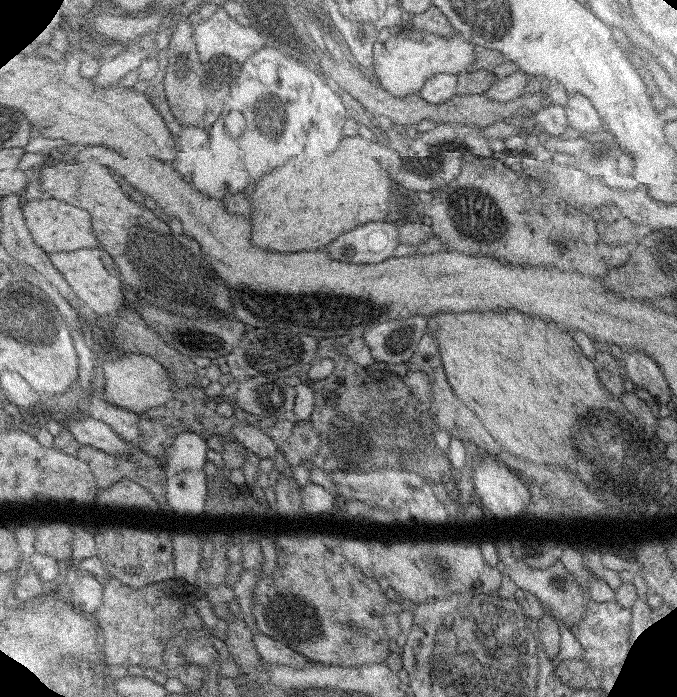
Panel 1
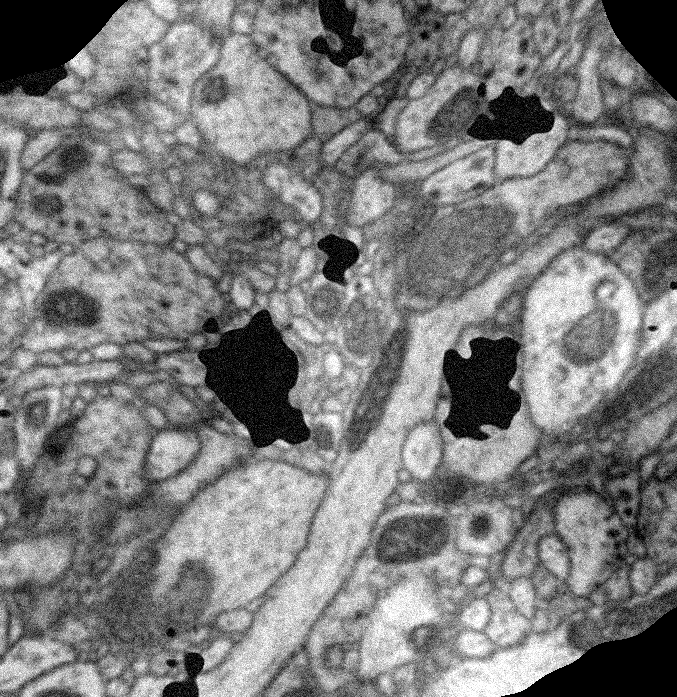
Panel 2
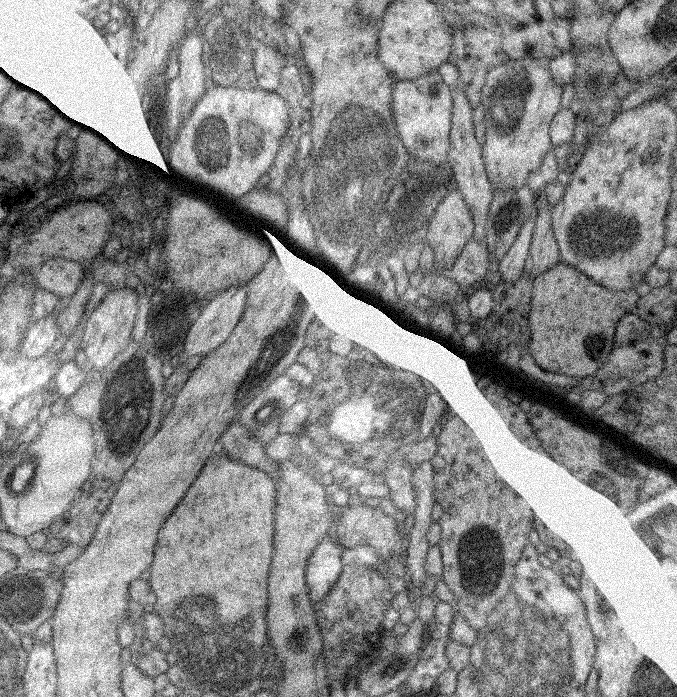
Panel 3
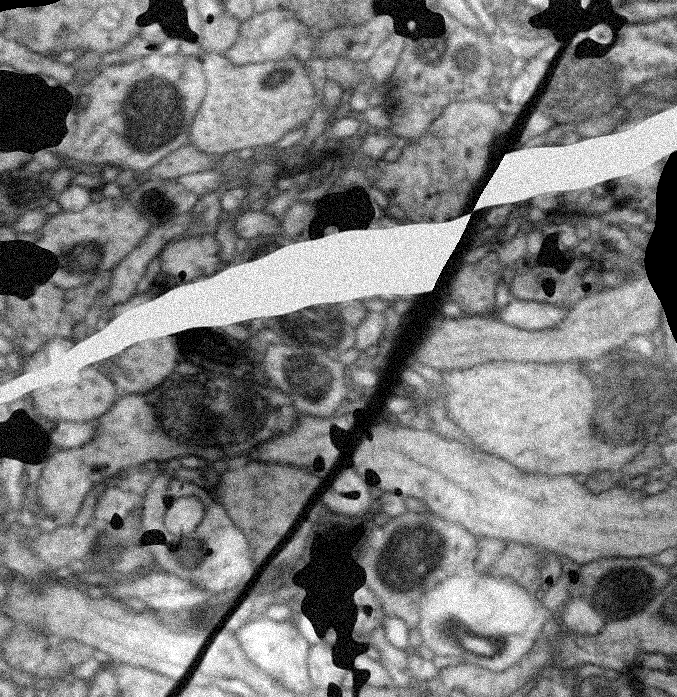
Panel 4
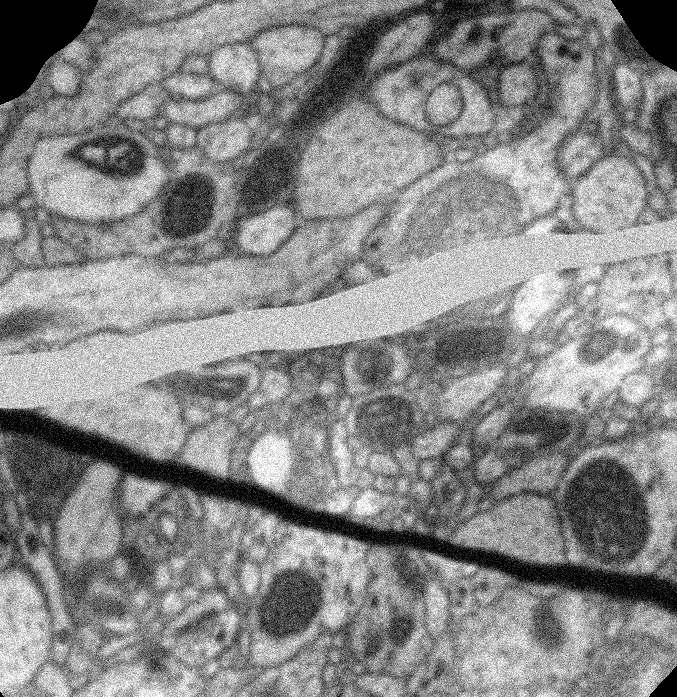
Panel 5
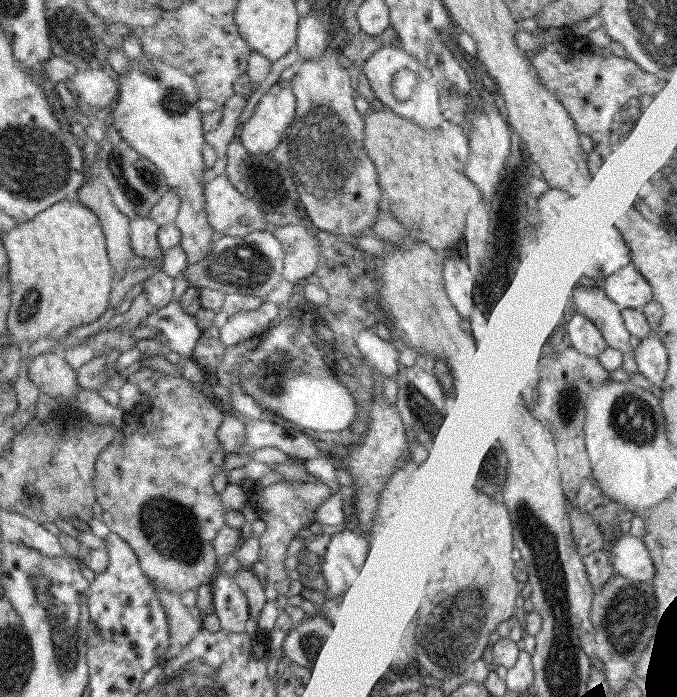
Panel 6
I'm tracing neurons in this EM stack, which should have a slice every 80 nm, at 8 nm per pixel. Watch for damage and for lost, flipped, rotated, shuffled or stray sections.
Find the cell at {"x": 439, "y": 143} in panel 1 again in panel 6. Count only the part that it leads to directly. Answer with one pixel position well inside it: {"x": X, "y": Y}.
{"x": 586, "y": 339}

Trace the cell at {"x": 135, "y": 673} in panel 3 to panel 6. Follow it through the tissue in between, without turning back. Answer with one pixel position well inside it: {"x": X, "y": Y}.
{"x": 520, "y": 677}

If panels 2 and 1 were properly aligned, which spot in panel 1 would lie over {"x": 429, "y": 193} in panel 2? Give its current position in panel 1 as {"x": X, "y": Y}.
{"x": 117, "y": 306}

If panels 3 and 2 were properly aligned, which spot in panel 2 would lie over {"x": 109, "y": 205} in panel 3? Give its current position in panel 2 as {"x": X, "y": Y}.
{"x": 581, "y": 478}

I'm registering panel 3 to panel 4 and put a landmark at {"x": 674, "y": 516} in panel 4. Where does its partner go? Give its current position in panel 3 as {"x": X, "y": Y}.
{"x": 86, "y": 654}

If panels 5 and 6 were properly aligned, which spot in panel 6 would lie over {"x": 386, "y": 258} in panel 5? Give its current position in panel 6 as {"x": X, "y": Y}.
{"x": 335, "y": 217}

